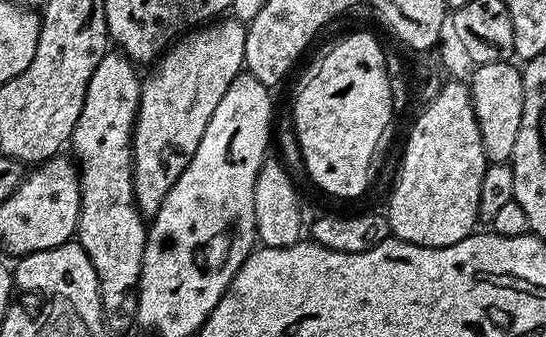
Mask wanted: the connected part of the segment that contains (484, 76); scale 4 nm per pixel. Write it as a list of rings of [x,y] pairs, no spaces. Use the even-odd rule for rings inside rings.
[[[512,62],[483,63],[472,68],[473,79],[468,80],[469,96],[473,98],[475,117],[479,125],[479,133],[483,141],[485,157],[489,163],[509,163],[513,157],[515,140],[519,138],[519,125],[523,121],[523,81],[522,72],[513,68]]]

